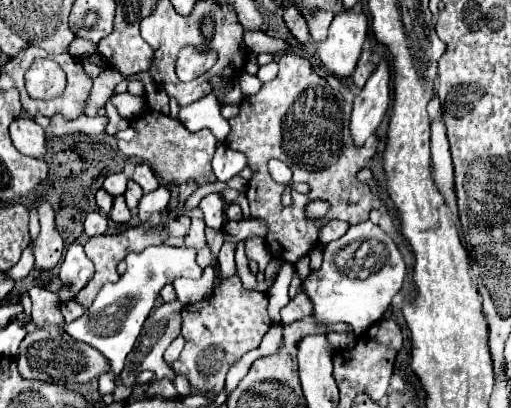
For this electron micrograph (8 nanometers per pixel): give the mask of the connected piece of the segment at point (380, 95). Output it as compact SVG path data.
M382 61L378 69L370 75L364 89L354 99L350 135L356 147L362 147L364 141L378 129L386 111L390 107L390 69Z

